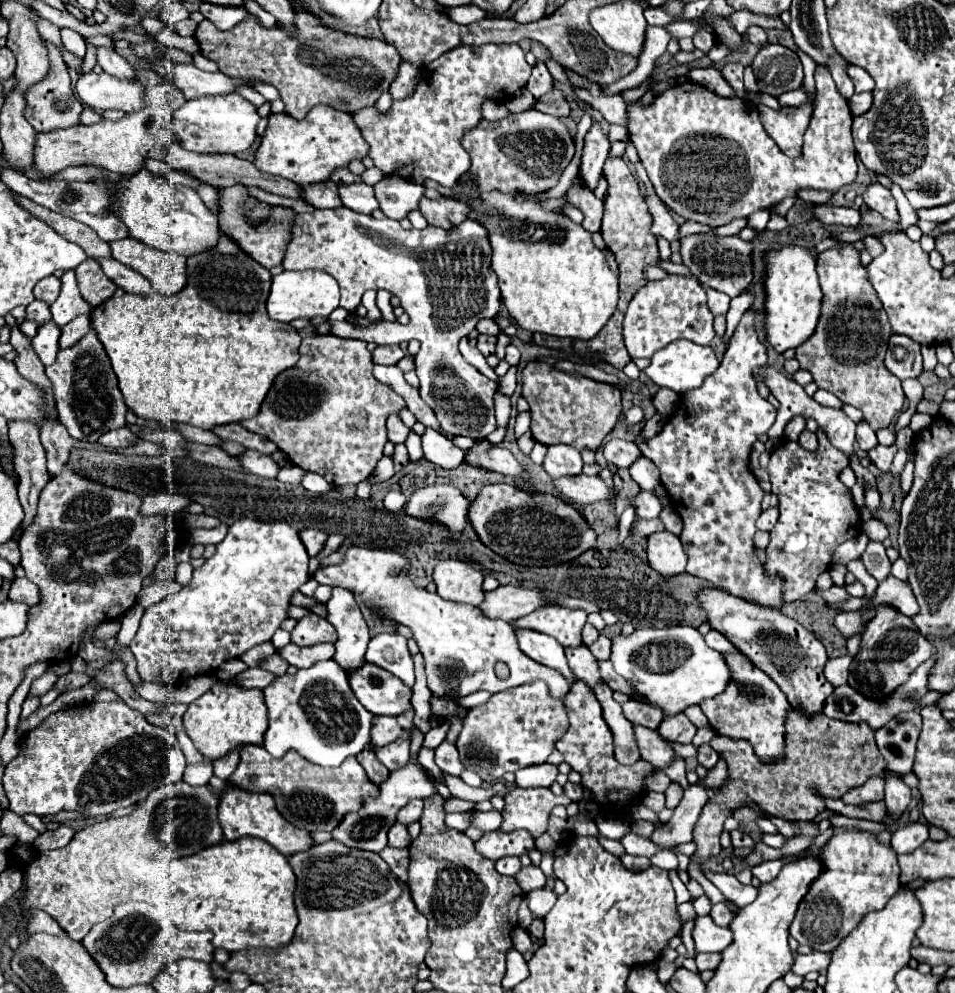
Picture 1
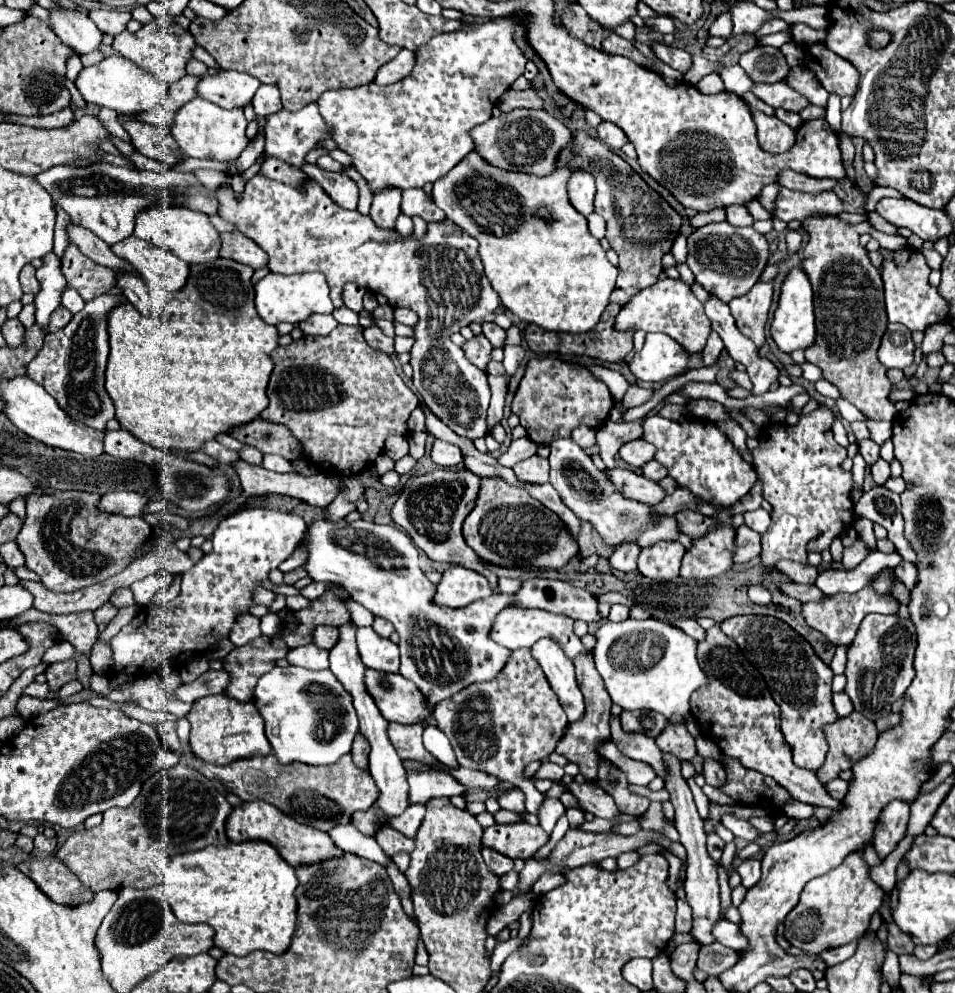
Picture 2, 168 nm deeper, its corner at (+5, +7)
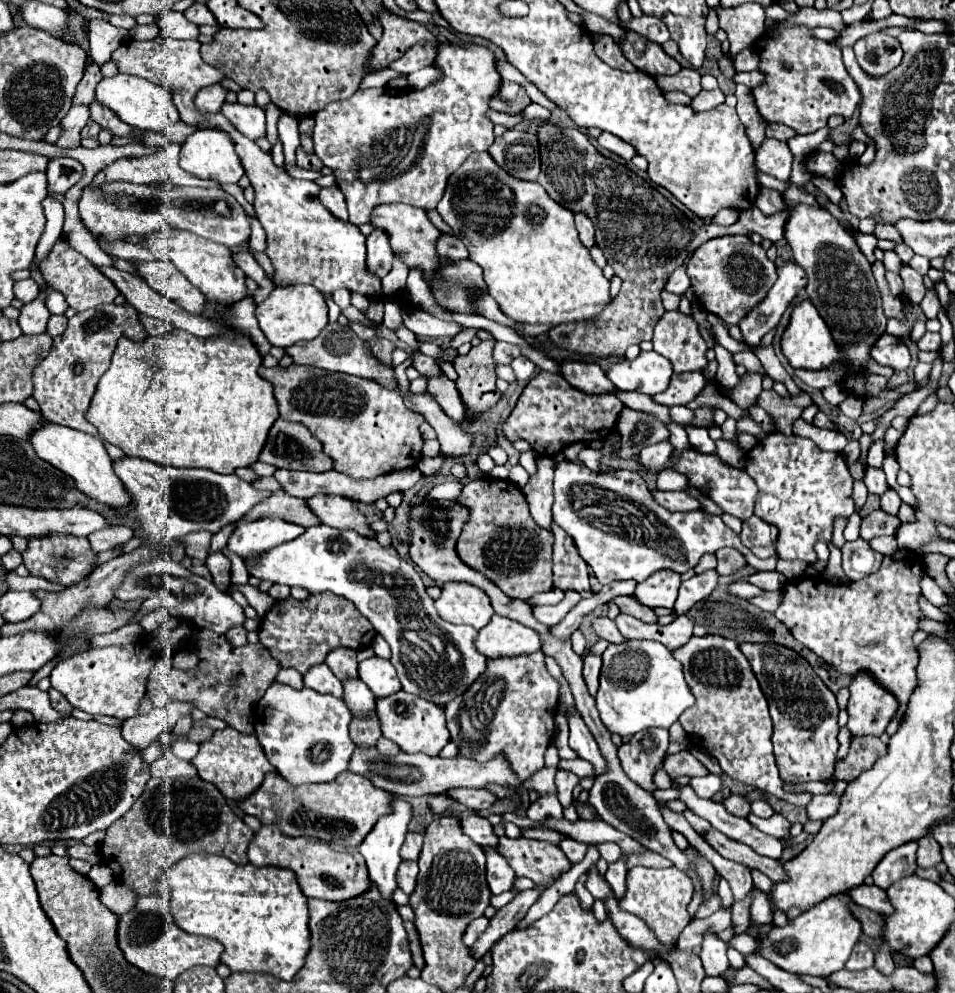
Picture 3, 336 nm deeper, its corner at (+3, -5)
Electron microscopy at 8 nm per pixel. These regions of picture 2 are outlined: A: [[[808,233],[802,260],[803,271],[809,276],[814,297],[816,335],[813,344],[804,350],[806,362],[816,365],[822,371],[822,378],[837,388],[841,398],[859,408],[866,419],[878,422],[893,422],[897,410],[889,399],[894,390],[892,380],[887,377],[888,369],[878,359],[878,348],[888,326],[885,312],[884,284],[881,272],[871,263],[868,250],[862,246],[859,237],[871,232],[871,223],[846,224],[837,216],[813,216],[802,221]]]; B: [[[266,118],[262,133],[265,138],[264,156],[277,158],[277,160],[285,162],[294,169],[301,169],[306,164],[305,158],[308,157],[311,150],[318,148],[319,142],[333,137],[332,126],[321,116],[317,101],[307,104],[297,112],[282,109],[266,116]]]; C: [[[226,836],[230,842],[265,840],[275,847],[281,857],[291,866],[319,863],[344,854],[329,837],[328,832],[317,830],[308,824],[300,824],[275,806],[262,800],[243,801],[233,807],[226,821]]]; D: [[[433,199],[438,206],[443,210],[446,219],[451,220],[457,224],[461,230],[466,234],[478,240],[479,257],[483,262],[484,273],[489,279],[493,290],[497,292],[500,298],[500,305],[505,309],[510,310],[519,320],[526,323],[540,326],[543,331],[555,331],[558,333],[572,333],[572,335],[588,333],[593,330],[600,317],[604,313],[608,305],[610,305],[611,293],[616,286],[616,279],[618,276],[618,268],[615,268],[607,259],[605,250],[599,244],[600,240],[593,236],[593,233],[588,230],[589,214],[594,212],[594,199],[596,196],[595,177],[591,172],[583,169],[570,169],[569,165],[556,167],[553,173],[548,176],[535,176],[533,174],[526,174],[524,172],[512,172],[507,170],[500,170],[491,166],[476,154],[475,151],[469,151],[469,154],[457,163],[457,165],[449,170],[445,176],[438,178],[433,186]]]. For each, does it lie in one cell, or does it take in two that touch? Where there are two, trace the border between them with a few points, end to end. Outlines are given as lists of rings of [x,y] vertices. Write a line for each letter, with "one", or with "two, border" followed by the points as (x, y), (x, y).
A: one
B: one
C: one
D: two, border (572, 169), (565, 187), (568, 200), (578, 212), (586, 217)

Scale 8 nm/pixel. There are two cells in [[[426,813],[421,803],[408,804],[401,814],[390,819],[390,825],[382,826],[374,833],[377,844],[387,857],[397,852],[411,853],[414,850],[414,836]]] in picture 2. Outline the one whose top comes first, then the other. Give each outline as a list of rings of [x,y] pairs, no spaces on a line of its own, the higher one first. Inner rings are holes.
[[[408,804],[407,809],[390,819],[390,826],[401,834],[404,834],[406,838],[414,839],[425,813],[426,806],[424,804]]]
[[[390,825],[382,826],[374,833],[374,837],[383,853],[389,858],[397,852],[411,853],[414,850],[414,839],[406,838]]]

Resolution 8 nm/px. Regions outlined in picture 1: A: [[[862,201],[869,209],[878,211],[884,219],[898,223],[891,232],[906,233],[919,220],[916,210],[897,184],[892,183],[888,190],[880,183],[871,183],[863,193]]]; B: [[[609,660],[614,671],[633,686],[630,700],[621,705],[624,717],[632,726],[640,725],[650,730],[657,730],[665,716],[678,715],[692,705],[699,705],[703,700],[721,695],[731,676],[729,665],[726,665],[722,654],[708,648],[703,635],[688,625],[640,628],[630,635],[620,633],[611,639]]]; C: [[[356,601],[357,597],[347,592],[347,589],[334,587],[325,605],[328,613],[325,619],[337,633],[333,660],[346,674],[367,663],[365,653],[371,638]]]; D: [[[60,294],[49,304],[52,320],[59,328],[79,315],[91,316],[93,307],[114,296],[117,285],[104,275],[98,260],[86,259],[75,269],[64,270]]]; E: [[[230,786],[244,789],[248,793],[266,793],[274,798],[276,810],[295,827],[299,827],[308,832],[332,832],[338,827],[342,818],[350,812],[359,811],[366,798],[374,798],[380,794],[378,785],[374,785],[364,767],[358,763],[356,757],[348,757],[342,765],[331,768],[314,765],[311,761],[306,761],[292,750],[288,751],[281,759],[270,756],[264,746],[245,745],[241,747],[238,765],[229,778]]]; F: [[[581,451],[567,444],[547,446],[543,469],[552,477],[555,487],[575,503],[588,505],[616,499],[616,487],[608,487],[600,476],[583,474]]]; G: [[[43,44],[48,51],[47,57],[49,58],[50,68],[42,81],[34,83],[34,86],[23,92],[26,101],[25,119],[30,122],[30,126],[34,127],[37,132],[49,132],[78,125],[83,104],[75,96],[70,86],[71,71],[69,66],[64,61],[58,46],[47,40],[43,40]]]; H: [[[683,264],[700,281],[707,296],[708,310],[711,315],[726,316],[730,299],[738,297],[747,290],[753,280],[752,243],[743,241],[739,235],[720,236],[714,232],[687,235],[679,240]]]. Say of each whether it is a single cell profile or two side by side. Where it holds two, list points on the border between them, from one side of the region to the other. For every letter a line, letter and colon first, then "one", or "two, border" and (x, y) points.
A: two, border (889, 190), (896, 204), (899, 215), (898, 223)
B: two, border (631, 698), (656, 706), (664, 716)
C: one
D: two, border (75, 269), (74, 273), (79, 293), (93, 306)
E: one
F: two, border (582, 474), (566, 475), (554, 479)
G: one
H: two, border (705, 288), (709, 287), (719, 290), (731, 297)

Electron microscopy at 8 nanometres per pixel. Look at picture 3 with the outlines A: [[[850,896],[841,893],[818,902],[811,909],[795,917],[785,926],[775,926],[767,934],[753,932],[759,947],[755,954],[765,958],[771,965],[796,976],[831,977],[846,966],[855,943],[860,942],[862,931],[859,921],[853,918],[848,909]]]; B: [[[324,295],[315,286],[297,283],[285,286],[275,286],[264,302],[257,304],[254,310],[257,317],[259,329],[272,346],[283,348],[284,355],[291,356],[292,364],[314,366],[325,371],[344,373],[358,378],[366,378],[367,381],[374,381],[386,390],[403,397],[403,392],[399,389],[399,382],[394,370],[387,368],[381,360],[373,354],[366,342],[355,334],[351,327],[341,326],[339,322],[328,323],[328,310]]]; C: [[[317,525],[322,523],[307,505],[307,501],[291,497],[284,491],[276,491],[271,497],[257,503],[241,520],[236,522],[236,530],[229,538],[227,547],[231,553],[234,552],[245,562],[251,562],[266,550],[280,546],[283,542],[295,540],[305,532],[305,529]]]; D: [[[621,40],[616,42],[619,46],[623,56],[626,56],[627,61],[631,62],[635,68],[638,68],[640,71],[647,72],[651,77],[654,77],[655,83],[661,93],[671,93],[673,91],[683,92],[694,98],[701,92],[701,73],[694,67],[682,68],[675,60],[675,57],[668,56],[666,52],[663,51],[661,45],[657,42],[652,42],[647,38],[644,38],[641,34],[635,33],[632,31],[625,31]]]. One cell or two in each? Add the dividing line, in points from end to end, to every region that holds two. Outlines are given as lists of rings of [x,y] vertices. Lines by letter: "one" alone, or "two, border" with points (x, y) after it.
A: one
B: two, border (328, 323), (311, 339), (297, 341), (283, 348)
C: two, border (236, 525), (269, 515), (281, 517), (305, 528)
D: two, border (682, 68), (674, 74), (660, 74), (654, 77)

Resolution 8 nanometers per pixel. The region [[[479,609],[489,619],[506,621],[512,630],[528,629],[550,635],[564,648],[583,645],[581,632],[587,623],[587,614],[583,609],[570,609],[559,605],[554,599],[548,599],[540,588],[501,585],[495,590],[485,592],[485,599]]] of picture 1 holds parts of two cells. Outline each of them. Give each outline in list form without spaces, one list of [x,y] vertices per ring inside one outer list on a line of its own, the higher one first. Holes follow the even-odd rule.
[[[501,585],[495,590],[485,592],[485,599],[479,609],[489,619],[510,624],[550,604],[558,604],[558,601],[548,599],[540,588]]]
[[[559,604],[542,606],[517,622],[510,623],[512,630],[532,630],[554,637],[564,648],[583,645],[581,636],[587,614],[583,609],[570,609]]]

